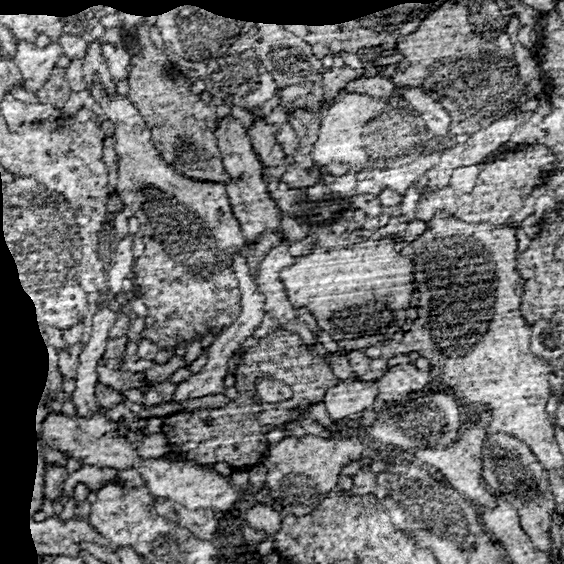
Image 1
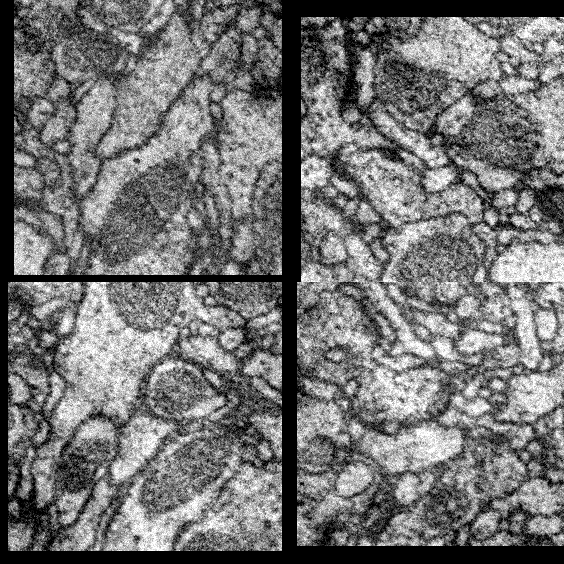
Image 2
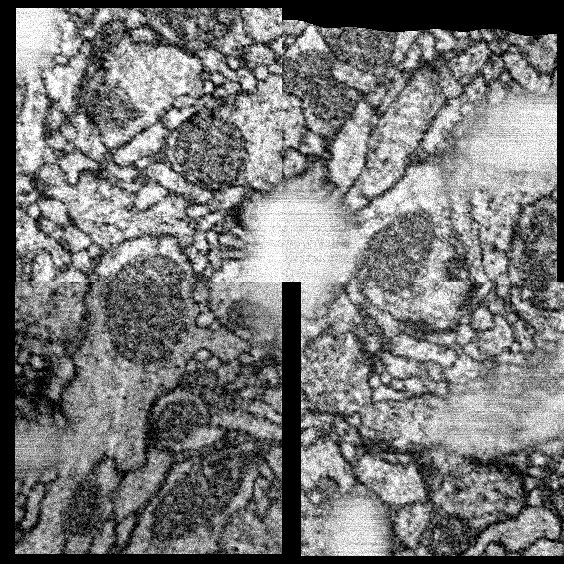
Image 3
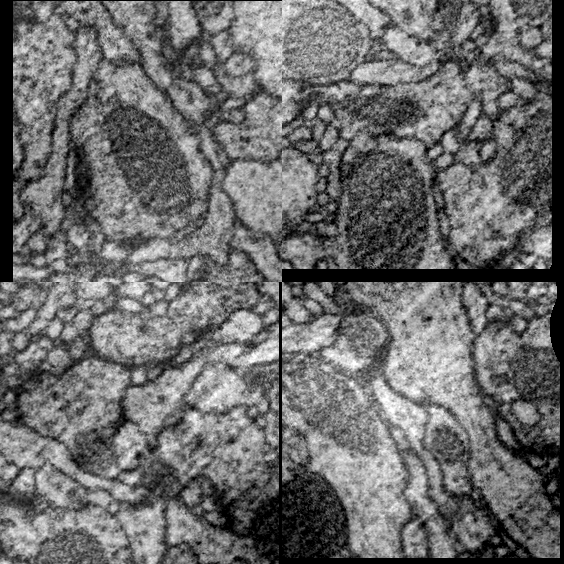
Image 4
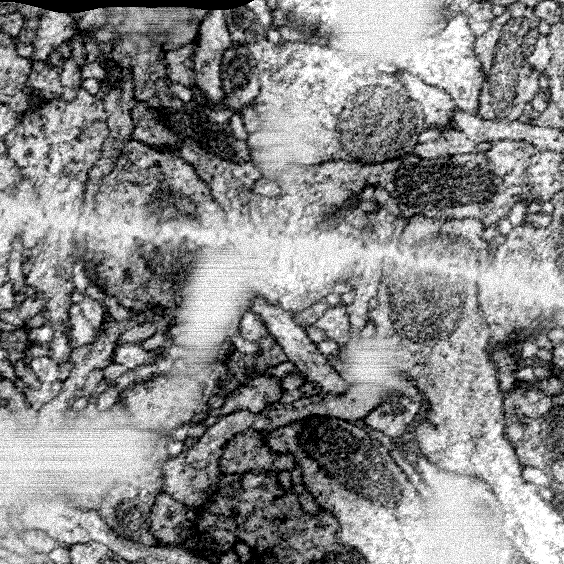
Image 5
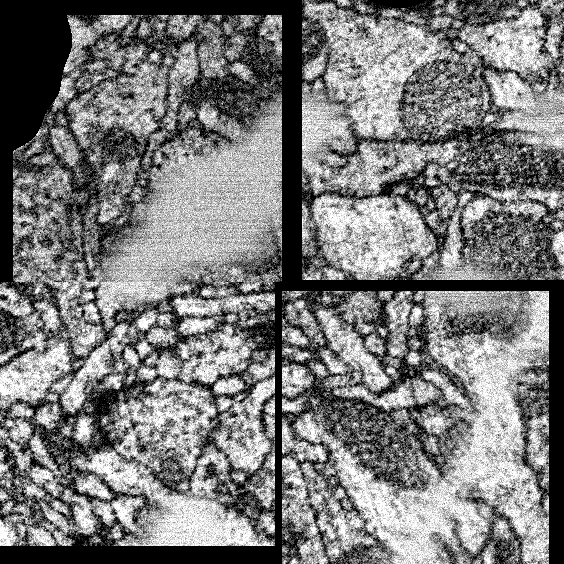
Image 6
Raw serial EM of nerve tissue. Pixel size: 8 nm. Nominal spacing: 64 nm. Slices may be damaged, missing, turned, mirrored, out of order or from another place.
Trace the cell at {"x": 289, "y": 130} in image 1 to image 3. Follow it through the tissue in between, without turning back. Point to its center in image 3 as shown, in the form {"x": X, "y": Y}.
{"x": 293, "y": 162}

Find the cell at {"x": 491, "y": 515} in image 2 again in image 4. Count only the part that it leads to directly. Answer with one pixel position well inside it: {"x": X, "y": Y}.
{"x": 61, "y": 492}

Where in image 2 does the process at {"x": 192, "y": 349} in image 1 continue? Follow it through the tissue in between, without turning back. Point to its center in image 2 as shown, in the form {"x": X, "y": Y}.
{"x": 399, "y": 295}

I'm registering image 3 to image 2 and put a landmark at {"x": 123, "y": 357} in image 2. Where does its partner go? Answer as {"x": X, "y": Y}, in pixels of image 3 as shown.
{"x": 128, "y": 389}

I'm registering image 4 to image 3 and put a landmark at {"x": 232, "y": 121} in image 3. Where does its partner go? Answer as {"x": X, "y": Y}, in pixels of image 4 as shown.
{"x": 303, "y": 12}

